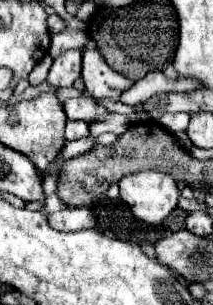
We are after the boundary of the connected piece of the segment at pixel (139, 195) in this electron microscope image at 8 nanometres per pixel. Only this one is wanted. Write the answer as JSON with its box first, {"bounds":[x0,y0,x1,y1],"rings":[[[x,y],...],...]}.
{"bounds":[120,171,180,223],"rings":[[[140,171],[124,177],[120,183],[120,199],[128,203],[132,215],[144,223],[162,223],[176,209],[180,191],[174,179],[162,171]]]}

